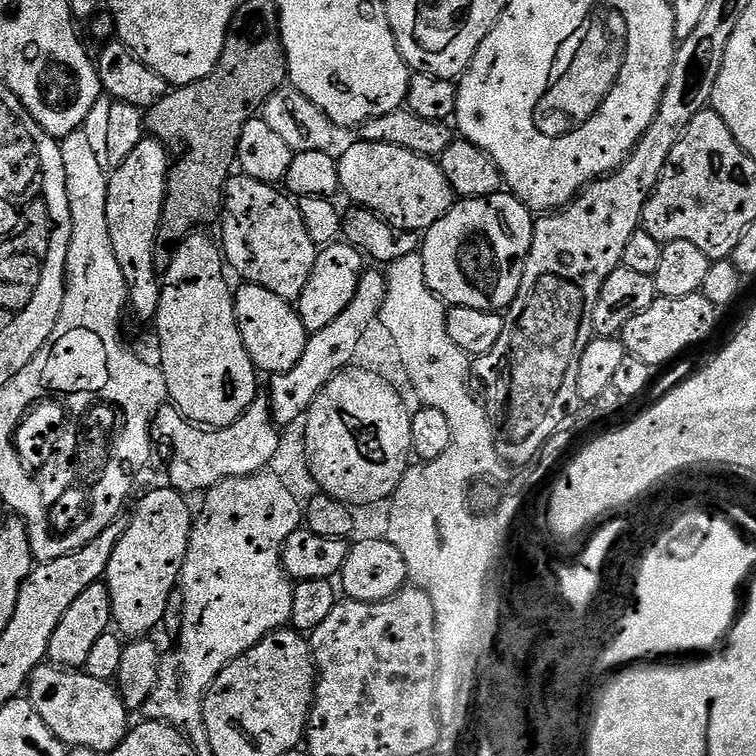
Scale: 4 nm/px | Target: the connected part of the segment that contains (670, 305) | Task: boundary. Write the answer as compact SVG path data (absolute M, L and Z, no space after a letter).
M700 292L686 294L686 298L659 297L642 314L626 322L622 333L625 353L653 366L668 364L687 348L702 343L715 330L716 316L718 310Z

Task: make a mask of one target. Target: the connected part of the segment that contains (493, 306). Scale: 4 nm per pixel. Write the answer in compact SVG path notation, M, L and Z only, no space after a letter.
M507 190L473 200L457 199L452 209L438 218L438 222L434 222L434 226L430 226L422 236L419 253L424 263L428 289L440 297L445 305L453 308L503 313L514 302L518 286L522 286L522 274L532 245L533 223L532 209L527 208L517 196Z

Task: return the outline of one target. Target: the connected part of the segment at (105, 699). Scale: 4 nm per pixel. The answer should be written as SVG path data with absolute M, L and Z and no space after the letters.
M45 662L32 671L32 677L26 685L26 698L34 706L34 710L38 710L42 722L46 722L46 726L50 726L50 730L60 739L60 743L69 749L89 748L98 754L111 754L130 730L130 710L124 704L119 688L107 680L90 678L82 670L65 670L57 668L51 662Z

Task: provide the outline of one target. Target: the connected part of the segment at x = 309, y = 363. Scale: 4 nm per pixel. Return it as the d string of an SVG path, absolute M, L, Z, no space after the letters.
M364 271L358 282L358 290L354 294L354 302L350 302L350 306L346 306L346 310L342 310L342 314L338 314L338 318L334 318L330 326L325 326L323 330L309 335L306 350L302 358L298 358L298 366L294 366L289 372L281 372L271 377L270 403L272 416L277 425L292 424L296 419L299 421L307 413L314 398L318 398L321 390L355 361L358 354L358 342L363 332L371 324L377 323L382 310L382 302L386 302L387 281L388 277L383 271Z

